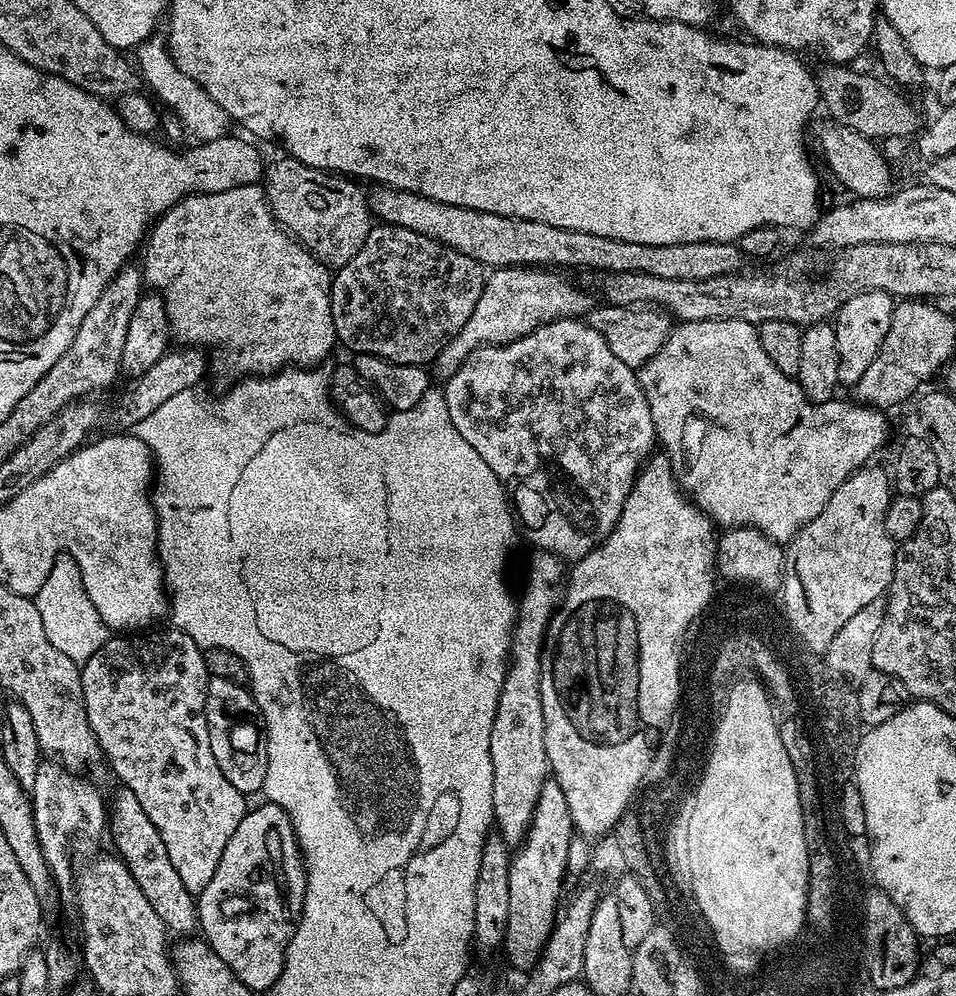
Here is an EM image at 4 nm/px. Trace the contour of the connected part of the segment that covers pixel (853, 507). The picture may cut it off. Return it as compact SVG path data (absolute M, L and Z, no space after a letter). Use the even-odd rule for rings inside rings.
M865 466L859 468L852 476L834 490L830 502L822 506L822 514L806 526L798 530L798 534L787 541L784 548L784 616L787 624L796 624L800 628L800 636L808 640L808 644L816 644L816 648L824 651L834 642L834 634L846 626L847 620L858 614L862 606L870 606L870 602L881 599L887 593L896 561L897 545L886 534L886 510L894 495L894 485L889 473L880 468Z

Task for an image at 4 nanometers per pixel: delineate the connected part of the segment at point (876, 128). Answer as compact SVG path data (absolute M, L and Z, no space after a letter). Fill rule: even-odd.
M832 64L824 68L815 77L818 100L824 103L835 123L846 126L858 134L877 142L883 140L904 140L915 137L921 131L920 116L916 108L908 104L903 91L897 90L887 79L876 74L857 72L855 67ZM896 91L896 92L895 92ZM904 95L904 96L903 96Z

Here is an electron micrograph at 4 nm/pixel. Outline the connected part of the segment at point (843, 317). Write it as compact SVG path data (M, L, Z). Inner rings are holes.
M878 288L856 290L841 304L834 313L834 327L838 342L838 378L841 385L854 386L862 373L874 362L874 354L882 346L882 338L886 338L886 330L890 330L890 318L894 307L894 298L888 292Z

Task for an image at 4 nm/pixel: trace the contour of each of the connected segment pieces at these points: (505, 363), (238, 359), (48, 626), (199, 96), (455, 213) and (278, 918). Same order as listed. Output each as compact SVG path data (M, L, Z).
M583 319L555 320L546 326L538 326L530 334L518 338L509 344L490 344L486 348L474 350L458 366L458 370L449 380L443 381L442 391L446 398L446 410L450 410L450 422L454 422L454 430L482 454L482 462L490 466L493 477L499 480L501 489L510 497L511 507L518 517L519 523L528 531L528 536L541 552L550 552L564 562L581 560L590 550L594 550L614 530L618 518L622 514L622 506L630 494L636 474L645 467L649 456L653 455L657 443L654 422L650 418L650 406L646 402L646 394L642 394L640 377L622 358L617 358L614 350L606 346L606 338L598 334Z
M247 184L246 186L234 186L234 190L222 190L221 192L198 192L190 196L184 197L171 208L166 210L160 216L160 219L152 225L150 231L146 236L146 243L144 248L144 264L142 263L142 280L145 285L148 284L149 289L155 290L158 295L164 299L164 305L166 306L166 314L168 315L168 327L171 335L176 336L181 345L184 346L203 346L205 349L211 350L211 348L217 348L216 356L220 359L220 372L224 376L236 376L232 378L247 378L249 376L271 376L278 372L283 372L285 368L307 368L311 369L313 366L320 366L320 363L327 358L332 352L332 347L337 347L338 341L336 339L336 331L334 330L334 318L332 317L332 277L333 273L320 263L320 259L313 256L299 240L288 235L283 228L277 224L275 218L272 216L272 211L268 208L268 199L264 197L264 190L260 184Z
M67 554L57 556L46 582L42 582L42 590L34 597L38 606L38 614L42 614L42 627L46 630L46 638L54 642L66 658L83 662L90 658L110 638L110 629L100 623L98 610L94 610L94 602L90 602L90 594L86 594L86 586L82 582L82 574L78 570L78 562Z
M153 33L134 50L134 58L141 79L150 86L149 91L159 103L164 102L168 110L176 116L181 127L195 141L204 143L214 141L227 135L230 127L228 115L192 78L188 78L174 62L169 54L167 37L161 33Z
M376 186L367 193L369 209L377 221L385 224L397 224L406 230L414 230L431 240L437 240L447 246L477 260L489 269L514 268L517 266L553 266L560 270L568 268L594 268L605 272L641 272L654 274L654 278L678 278L679 280L705 280L730 276L741 271L746 256L735 243L723 244L707 240L706 242L686 242L674 246L646 246L642 242L622 242L622 238L602 238L602 234L586 234L586 230L566 230L562 226L550 226L546 222L530 222L526 218L506 218L502 214L486 214L483 208L450 206L446 202L434 202L420 192L398 190Z
M260 802L253 812L252 809L245 811L242 822L236 824L234 835L226 842L226 850L222 850L218 870L213 872L214 878L210 878L210 883L198 894L198 928L203 939L207 940L214 954L218 954L222 962L226 962L226 966L237 970L260 968L261 974L268 976L267 978L280 976L290 938L294 938L296 924L304 913L304 895L308 885L304 858L286 810L276 804Z

